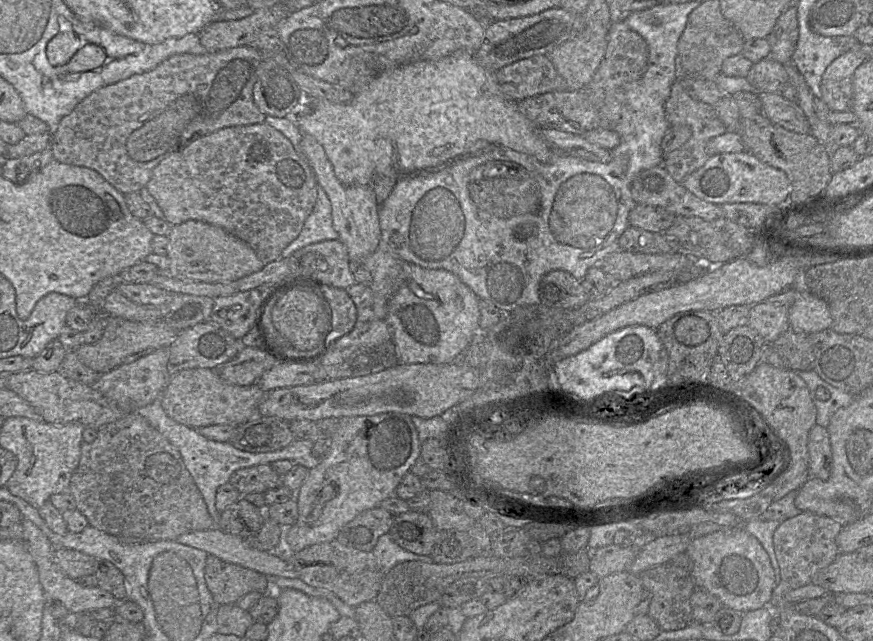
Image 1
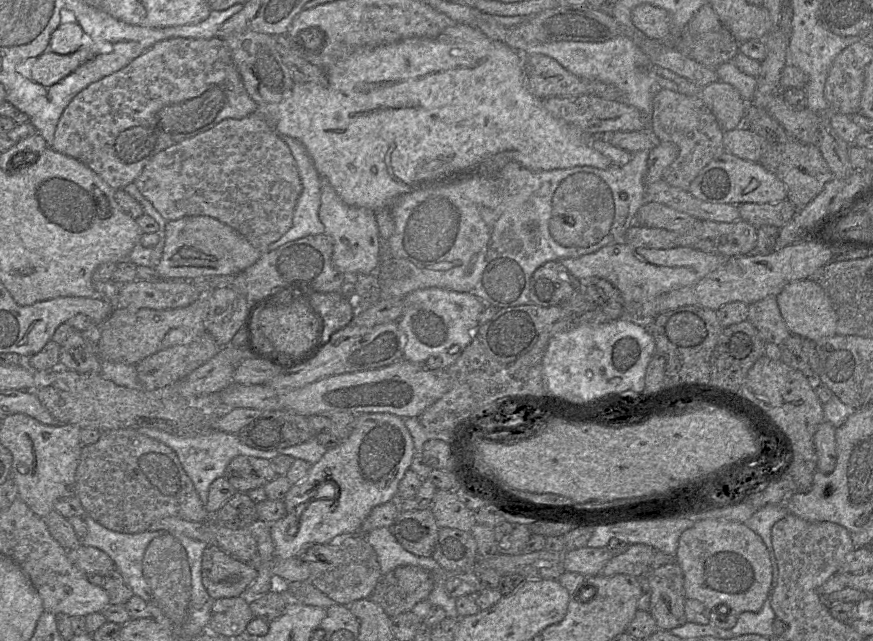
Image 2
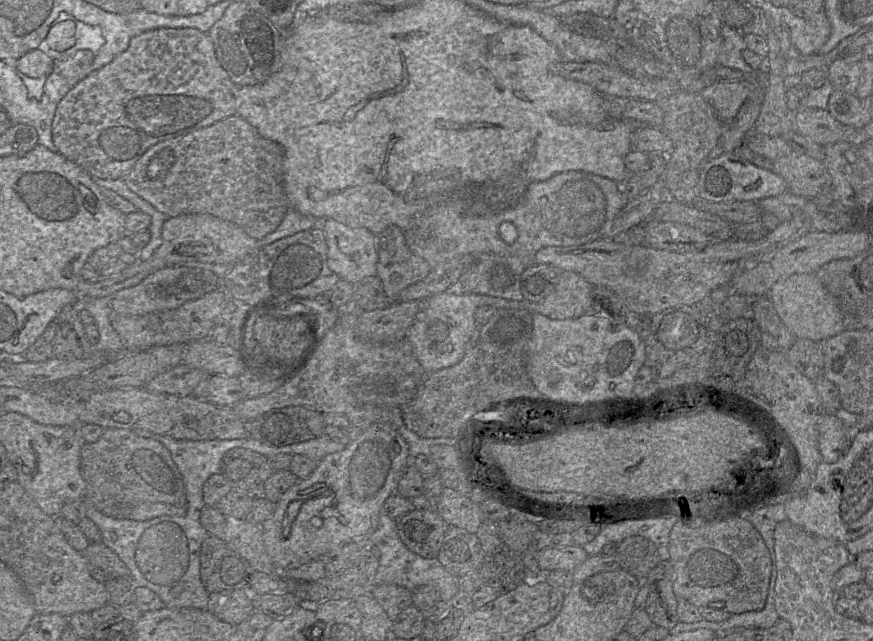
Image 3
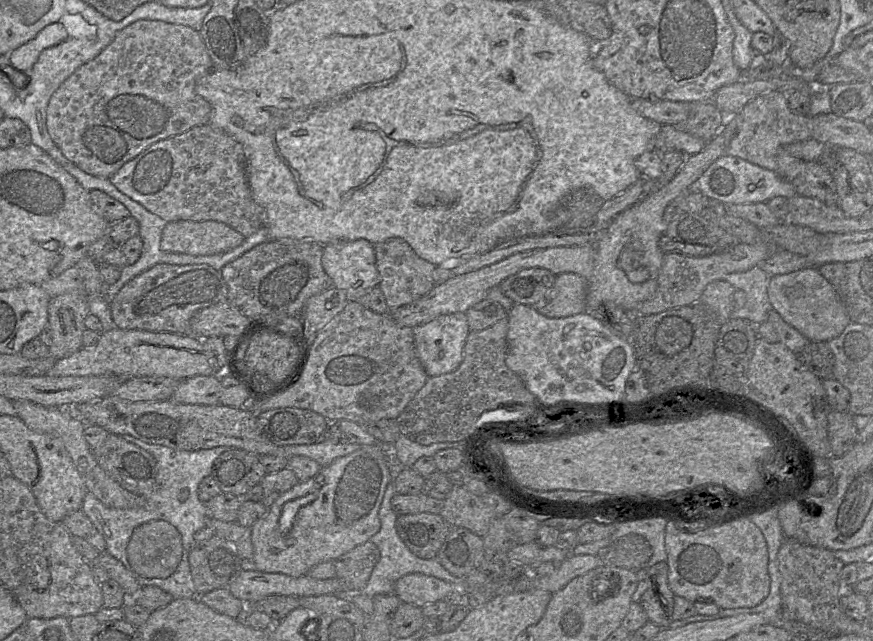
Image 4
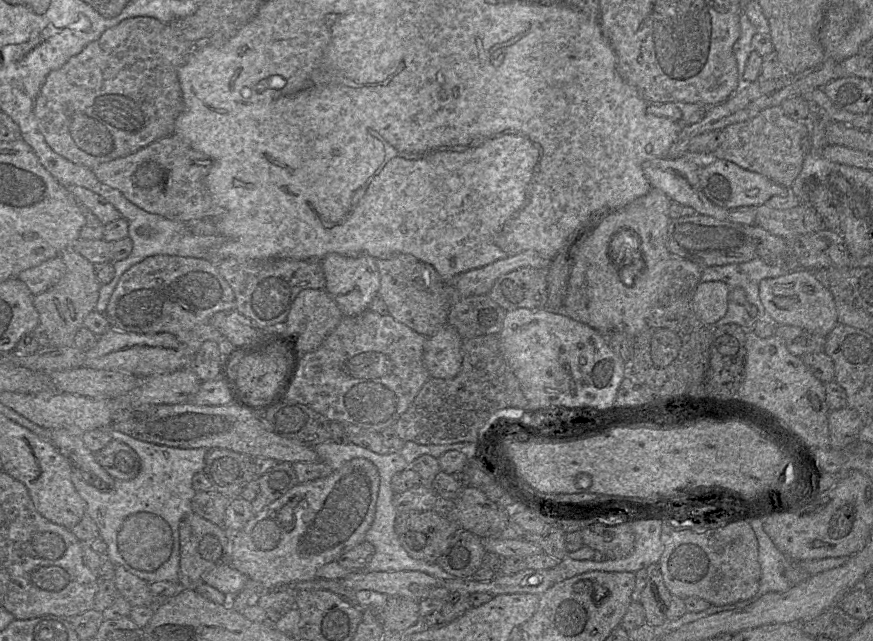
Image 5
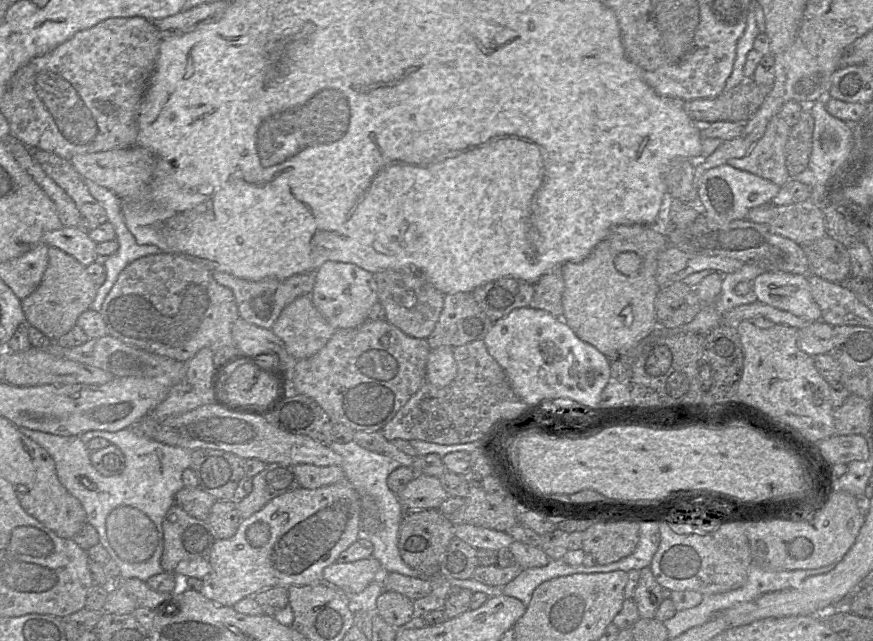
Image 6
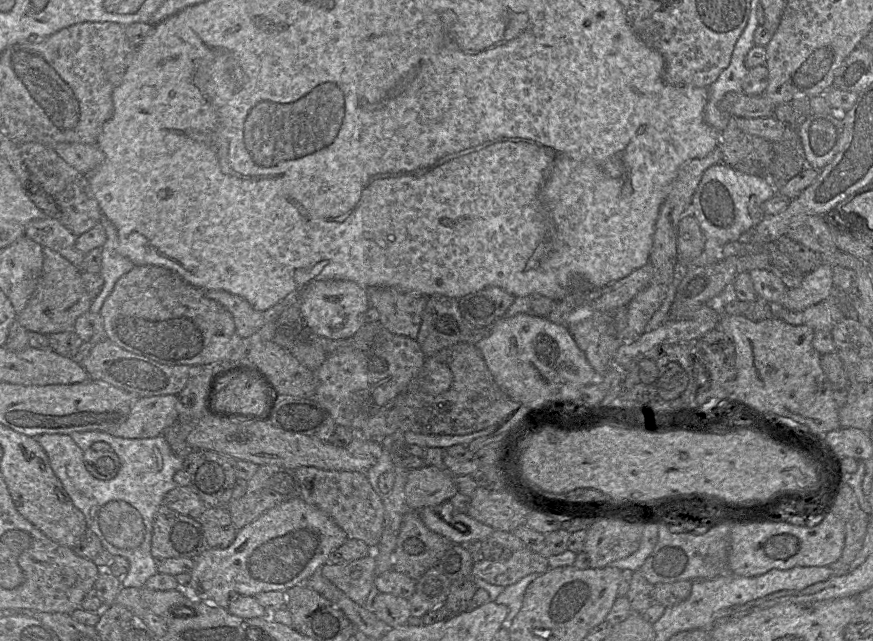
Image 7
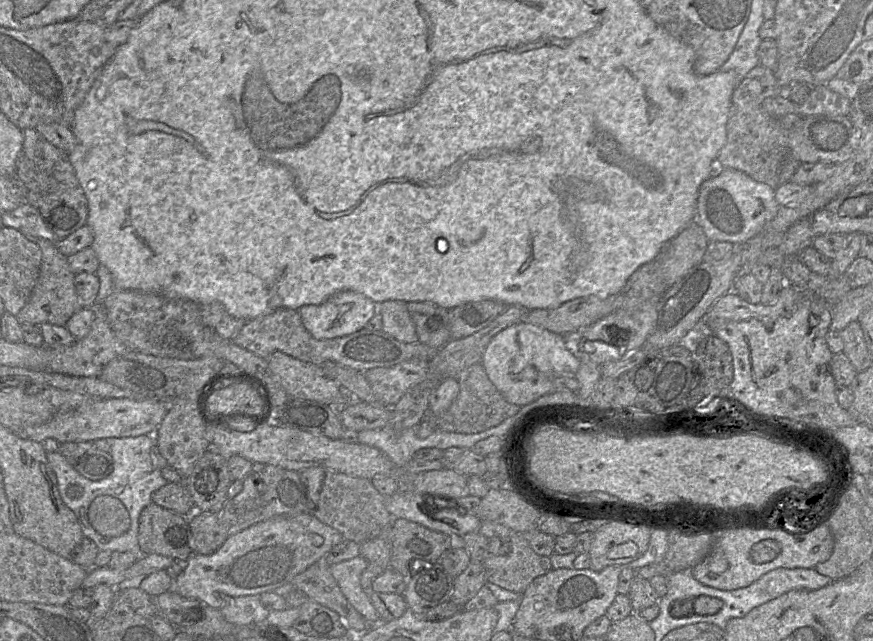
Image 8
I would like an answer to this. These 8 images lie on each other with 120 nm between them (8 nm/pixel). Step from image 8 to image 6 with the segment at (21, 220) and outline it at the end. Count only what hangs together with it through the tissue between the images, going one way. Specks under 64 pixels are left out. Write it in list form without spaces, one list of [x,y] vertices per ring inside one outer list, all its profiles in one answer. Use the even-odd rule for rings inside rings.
[[[62,227],[45,233],[40,243],[65,252],[85,267],[94,263],[96,259],[97,243],[91,240],[88,231],[82,228]]]

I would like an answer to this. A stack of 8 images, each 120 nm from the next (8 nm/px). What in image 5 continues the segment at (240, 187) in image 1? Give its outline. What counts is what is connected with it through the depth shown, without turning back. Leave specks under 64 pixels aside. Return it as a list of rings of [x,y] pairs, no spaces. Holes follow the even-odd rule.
[[[172,134],[128,156],[102,163],[93,173],[101,183],[119,190],[139,208],[169,220],[188,222],[214,218],[214,204],[205,183],[211,165],[208,155]]]

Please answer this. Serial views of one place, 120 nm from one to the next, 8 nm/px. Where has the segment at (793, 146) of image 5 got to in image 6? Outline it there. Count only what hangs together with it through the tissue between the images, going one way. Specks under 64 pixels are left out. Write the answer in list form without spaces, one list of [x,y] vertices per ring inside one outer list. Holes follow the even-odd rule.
[[[776,114],[770,119],[765,132],[748,153],[739,158],[731,158],[726,163],[736,169],[767,179],[778,186],[784,185],[791,179],[785,159],[785,145],[790,130],[791,127]]]

